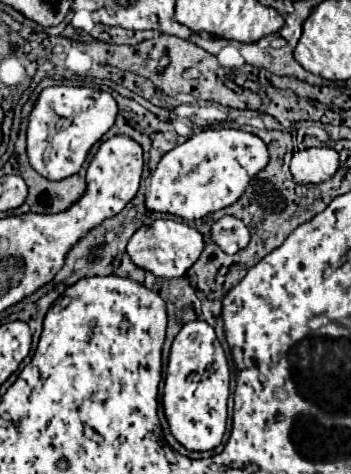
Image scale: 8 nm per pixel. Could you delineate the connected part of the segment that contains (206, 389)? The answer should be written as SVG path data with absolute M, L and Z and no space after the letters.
M192 320L182 326L178 336L172 342L170 360L166 366L166 380L164 380L164 392L162 392L162 408L166 414L166 420L170 424L172 436L186 448L196 452L206 452L216 448L222 442L224 430L226 430L226 400L230 394L230 368L224 356L224 350L220 342L216 340L216 332L210 324L204 320Z

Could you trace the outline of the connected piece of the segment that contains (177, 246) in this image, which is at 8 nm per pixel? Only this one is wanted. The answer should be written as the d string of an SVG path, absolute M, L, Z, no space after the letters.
M158 218L148 226L140 226L126 244L126 252L130 260L138 268L152 272L154 276L160 276L160 278L182 276L198 260L202 248L204 248L202 234L198 230L186 226L180 220L168 220L168 218Z

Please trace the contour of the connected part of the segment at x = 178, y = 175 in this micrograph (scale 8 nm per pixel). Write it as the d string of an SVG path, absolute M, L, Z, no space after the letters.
M206 128L162 156L150 176L146 208L168 212L182 220L204 218L234 204L244 194L248 182L266 168L268 160L268 146L256 134L234 128Z

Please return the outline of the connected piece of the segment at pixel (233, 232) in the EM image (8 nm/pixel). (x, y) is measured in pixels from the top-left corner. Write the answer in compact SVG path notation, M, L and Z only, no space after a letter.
M222 216L220 220L216 220L212 224L210 236L226 254L236 254L250 242L248 228L234 216Z

